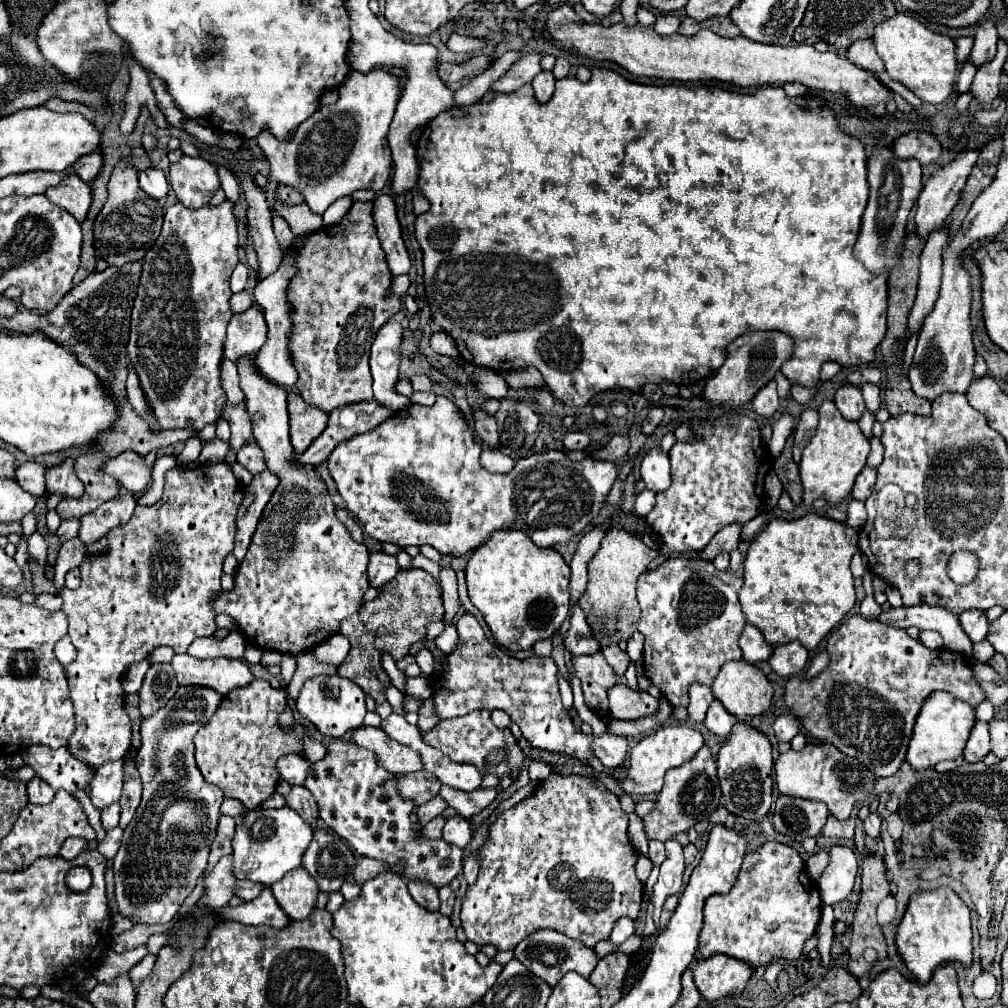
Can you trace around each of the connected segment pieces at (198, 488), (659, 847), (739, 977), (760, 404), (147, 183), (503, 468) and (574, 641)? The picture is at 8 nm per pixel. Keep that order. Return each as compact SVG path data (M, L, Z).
M216 463L216 465L200 465L200 467L194 467L194 469L186 469L186 467L172 467L170 471L166 471L166 483L164 483L164 495L158 503L150 505L150 507L136 507L132 519L116 529L112 529L106 539L108 539L108 551L106 555L98 555L98 557L84 557L82 565L78 567L80 569L80 575L82 575L82 583L78 589L70 591L70 589L64 589L60 593L60 597L64 599L64 607L62 611L68 615L70 619L70 629L68 629L68 635L72 637L72 643L76 647L76 659L68 665L64 665L64 673L68 677L68 685L70 685L70 699L74 703L74 719L76 719L76 729L72 733L72 737L68 739L68 751L92 765L92 767L100 767L102 763L106 761L116 761L116 759L122 759L128 755L130 751L130 741L132 741L132 725L130 725L130 719L128 719L128 713L124 709L124 691L122 691L122 675L124 671L136 663L136 661L142 661L146 659L156 647L172 647L176 653L186 653L188 645L198 639L198 637L208 637L208 635L214 635L214 631L218 629L216 627L216 611L212 609L212 601L222 593L222 587L220 587L220 577L222 577L222 561L226 559L226 555L234 549L234 535L236 535L236 513L238 513L238 507L242 503L242 497L244 497L244 487L242 483L238 483L238 479L234 477L232 473L232 467L228 463Z
M650 840L648 844L650 846L649 853L652 853L648 855L649 859L654 865L660 866L666 858L664 843Z
M720 955L702 959L694 965L694 983L708 1001L740 995L752 975L754 969L750 965Z
M770 381L766 387L762 387L758 393L756 393L756 397L752 399L752 409L754 409L754 413L756 415L760 415L760 417L766 417L766 419L770 419L774 413L776 413L776 409L778 409L778 393L776 393L776 383L774 381Z
M152 167L152 169L146 169L146 171L140 171L140 187L154 199L162 199L166 197L168 193L168 179L166 175Z
M484 447L482 465L492 473L510 473L514 469L514 459L504 455L502 451L494 451L494 449Z
M578 605L574 607L572 625L570 625L570 631L566 635L566 647L570 649L570 653L574 657L576 655L590 655L590 653L600 651L600 643L596 641L596 637L592 637L592 629L586 623L584 611L580 611Z

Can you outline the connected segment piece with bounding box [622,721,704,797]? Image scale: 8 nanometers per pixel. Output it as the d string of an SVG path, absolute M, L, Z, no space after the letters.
M674 721L662 725L656 733L650 733L648 737L644 737L642 741L638 741L632 747L628 777L622 781L622 789L634 797L638 797L638 795L652 795L654 797L662 789L664 773L670 767L678 767L684 761L690 761L702 745L704 745L704 739L702 739L700 731L696 731L684 723L674 723Z

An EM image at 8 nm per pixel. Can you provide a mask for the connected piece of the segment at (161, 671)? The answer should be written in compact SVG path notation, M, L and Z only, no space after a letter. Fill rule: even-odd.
M154 663L144 675L140 695L140 713L152 715L160 707L164 707L176 693L178 681L170 663Z

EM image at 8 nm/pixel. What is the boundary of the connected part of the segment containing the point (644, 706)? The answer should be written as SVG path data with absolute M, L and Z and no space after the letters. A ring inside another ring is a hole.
M622 683L612 685L608 689L608 703L610 703L610 715L614 719L640 719L644 715L652 715L658 709L658 699L654 699L646 691L634 691Z

